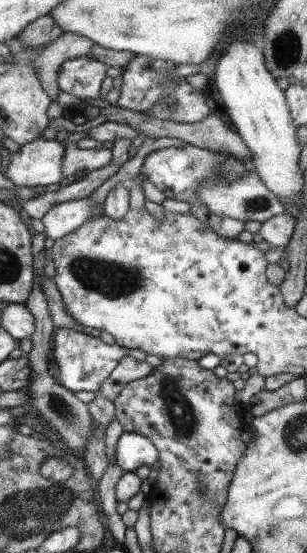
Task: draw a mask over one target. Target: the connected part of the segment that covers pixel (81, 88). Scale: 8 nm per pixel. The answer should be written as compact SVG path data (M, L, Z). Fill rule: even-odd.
M88 55L64 61L56 70L58 90L68 92L80 99L78 104L70 106L76 114L83 114L88 98L103 96L100 84L106 76L106 66Z

